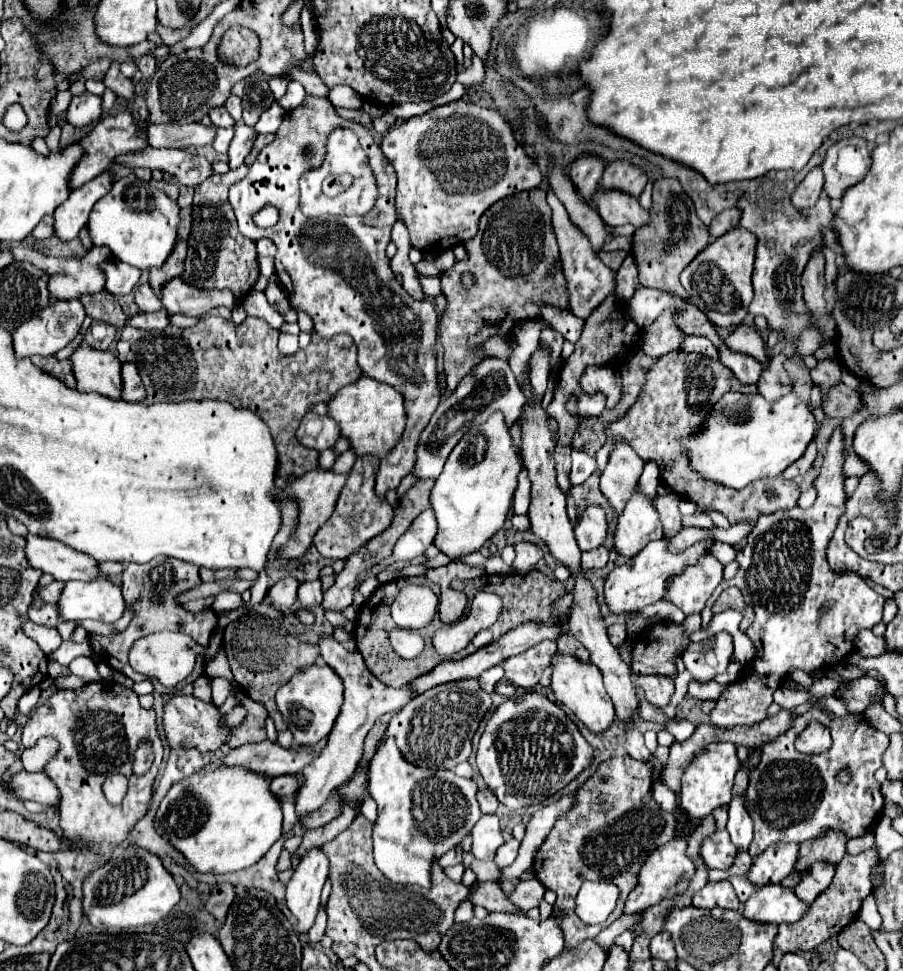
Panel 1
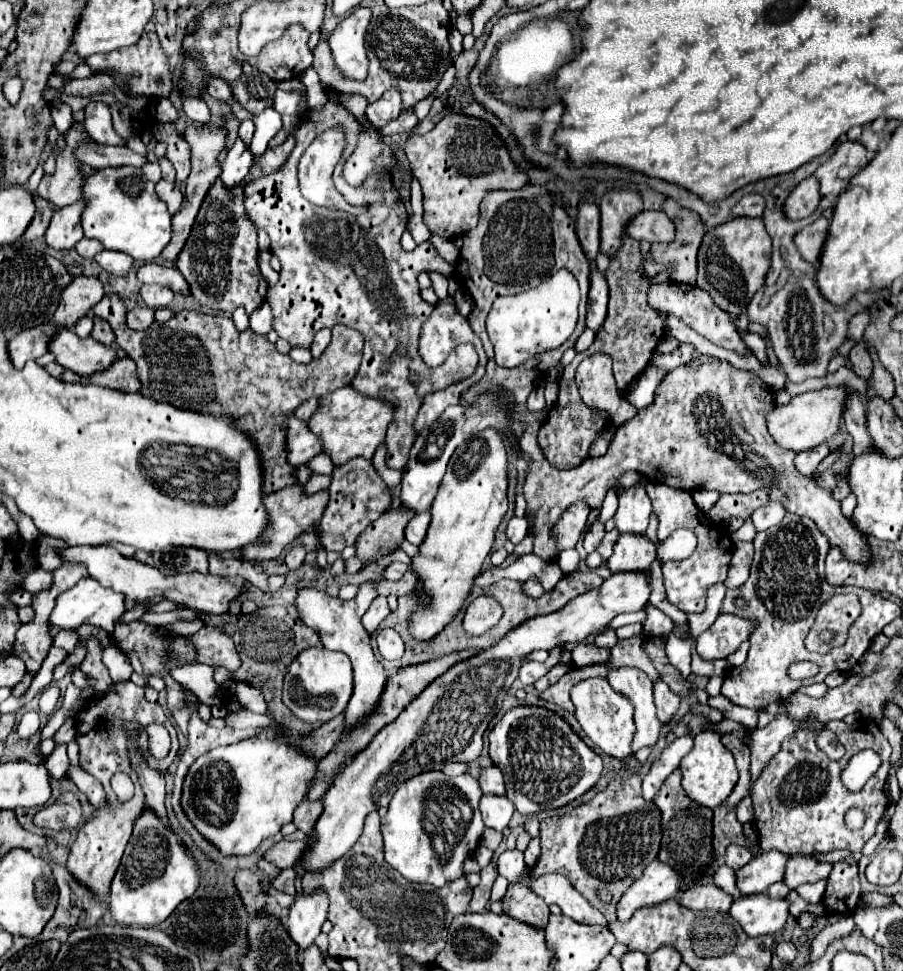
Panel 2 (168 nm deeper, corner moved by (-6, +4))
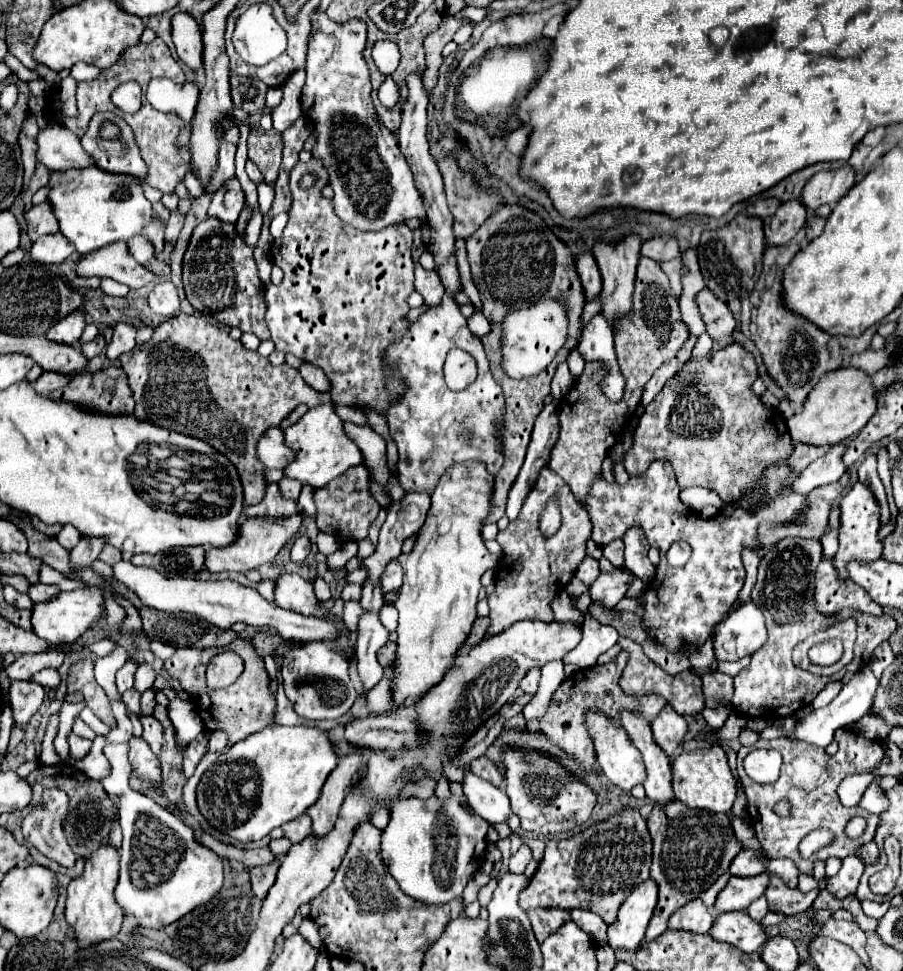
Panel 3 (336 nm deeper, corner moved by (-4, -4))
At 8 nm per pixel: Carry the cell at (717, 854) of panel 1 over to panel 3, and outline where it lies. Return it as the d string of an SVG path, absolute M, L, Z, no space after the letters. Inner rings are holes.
M743 849L731 863L731 869L729 873L735 875L735 877L755 877L759 873L765 873L765 865L763 865L763 859L765 859L765 853L763 849L761 851L755 851L755 849Z

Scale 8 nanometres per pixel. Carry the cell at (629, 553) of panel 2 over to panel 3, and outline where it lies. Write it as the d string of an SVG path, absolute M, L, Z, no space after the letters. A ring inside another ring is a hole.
M615 569L613 573L601 573L599 579L589 587L591 603L601 603L605 609L613 609L633 579L629 569Z

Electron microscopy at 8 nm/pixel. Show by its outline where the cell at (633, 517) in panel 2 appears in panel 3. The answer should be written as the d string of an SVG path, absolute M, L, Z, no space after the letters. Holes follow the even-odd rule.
M633 527L623 537L625 541L625 567L633 571L643 583L651 583L655 577L655 567L647 559L647 539L639 527Z

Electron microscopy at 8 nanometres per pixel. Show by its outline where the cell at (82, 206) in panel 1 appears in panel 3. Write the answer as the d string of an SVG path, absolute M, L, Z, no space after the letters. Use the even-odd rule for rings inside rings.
M61 233L39 237L31 247L31 261L45 263L45 265L57 265L63 263L69 255L75 253L75 245L67 241Z

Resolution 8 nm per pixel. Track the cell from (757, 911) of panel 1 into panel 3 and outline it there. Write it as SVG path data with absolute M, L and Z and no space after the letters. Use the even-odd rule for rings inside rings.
M745 911L717 915L709 935L719 943L727 943L735 949L741 949L743 953L753 953L767 941L765 929Z

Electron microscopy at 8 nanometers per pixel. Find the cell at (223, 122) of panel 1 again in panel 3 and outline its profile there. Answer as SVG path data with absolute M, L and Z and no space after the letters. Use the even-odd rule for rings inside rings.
M175 13L171 19L171 33L177 55L191 69L203 69L203 45L201 45L201 27L189 13Z

